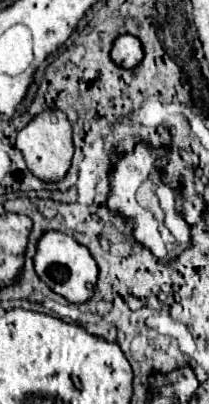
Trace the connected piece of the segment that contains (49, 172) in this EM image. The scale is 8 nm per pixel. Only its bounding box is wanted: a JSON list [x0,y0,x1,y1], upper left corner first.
[16,108,74,182]

